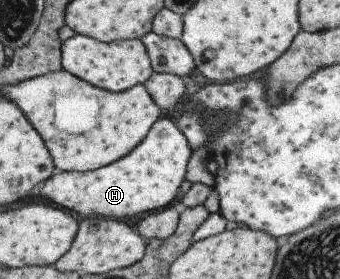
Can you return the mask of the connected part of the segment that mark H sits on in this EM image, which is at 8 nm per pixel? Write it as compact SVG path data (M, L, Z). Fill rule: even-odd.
M157 118L157 121L154 121L149 128L147 135L126 156L107 164L107 167L95 169L95 171L57 171L41 182L39 195L43 199L49 199L51 203L55 203L59 207L65 207L69 213L75 211L77 215L83 215L86 218L97 216L118 220L137 217L137 215L147 213L147 211L163 209L177 197L177 191L179 191L181 181L184 180L186 163L191 153L186 137L179 131L176 124L167 118Z

